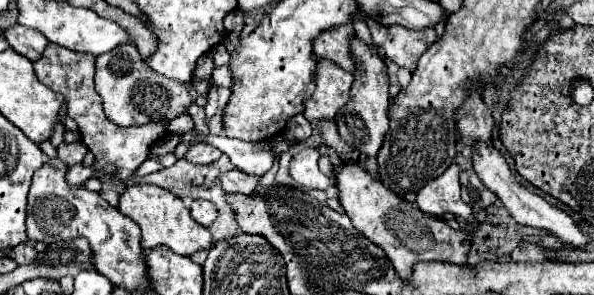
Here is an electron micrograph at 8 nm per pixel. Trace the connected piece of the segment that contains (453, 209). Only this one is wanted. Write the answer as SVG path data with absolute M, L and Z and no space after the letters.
M453 164L445 174L429 182L417 192L417 206L423 212L443 216L443 214L455 214L461 216L467 222L467 230L475 232L479 228L479 222L473 216L473 210L461 200L461 184L459 184L461 166Z

